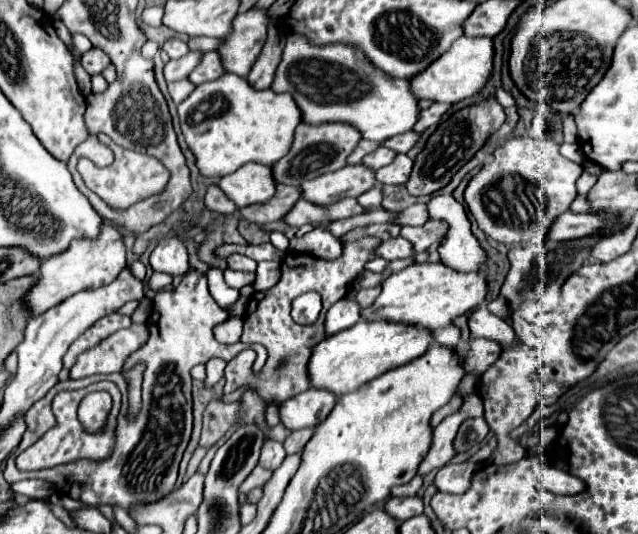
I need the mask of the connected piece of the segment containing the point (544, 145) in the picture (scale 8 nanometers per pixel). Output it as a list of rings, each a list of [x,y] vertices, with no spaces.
[[[524,136],[524,138],[510,138],[510,140],[506,140],[502,146],[498,146],[496,150],[494,150],[494,158],[492,158],[492,162],[488,162],[488,164],[484,164],[482,168],[480,168],[480,172],[476,174],[476,176],[472,176],[472,180],[468,182],[468,186],[466,186],[466,190],[464,190],[464,202],[468,204],[468,210],[472,212],[472,216],[474,216],[474,220],[478,222],[478,228],[486,234],[486,236],[490,236],[490,238],[494,238],[496,242],[502,242],[502,244],[520,244],[520,242],[530,242],[530,240],[540,240],[540,242],[544,242],[546,240],[546,234],[536,234],[536,220],[530,220],[528,224],[524,224],[520,218],[518,218],[518,214],[516,214],[516,210],[514,210],[514,206],[512,206],[512,200],[516,198],[516,188],[520,188],[520,190],[524,190],[526,188],[526,184],[528,186],[532,186],[532,184],[536,184],[536,188],[542,188],[544,190],[544,194],[546,194],[546,224],[552,224],[552,220],[556,220],[564,210],[568,210],[570,208],[570,204],[572,204],[572,200],[576,198],[576,180],[580,178],[580,174],[584,172],[584,168],[580,166],[580,164],[574,164],[572,160],[568,160],[568,158],[564,158],[560,152],[558,152],[558,144],[554,142],[554,140],[536,140],[536,138],[530,138],[530,136]]]

